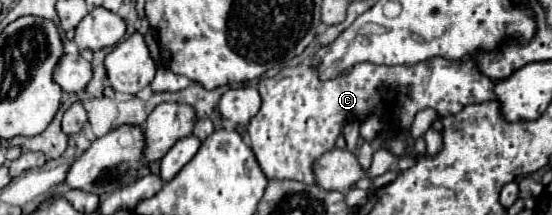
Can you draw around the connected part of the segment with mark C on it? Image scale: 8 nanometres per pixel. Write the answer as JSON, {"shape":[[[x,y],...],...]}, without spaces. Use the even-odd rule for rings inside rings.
{"shape":[[[432,57],[424,63],[418,63],[414,67],[406,65],[374,65],[374,63],[358,63],[350,69],[348,75],[342,75],[340,79],[318,79],[318,71],[312,67],[298,65],[294,69],[294,75],[272,79],[262,79],[258,83],[258,91],[262,97],[260,111],[250,119],[248,135],[250,135],[250,147],[256,153],[256,159],[268,179],[294,179],[304,181],[308,185],[314,185],[314,163],[330,149],[336,147],[336,139],[342,133],[342,129],[352,121],[364,121],[372,115],[380,117],[382,121],[382,147],[386,147],[388,137],[396,139],[408,139],[410,137],[410,125],[414,121],[414,115],[426,107],[432,107],[438,111],[440,117],[454,115],[462,111],[462,107],[470,103],[484,103],[496,99],[494,95],[494,81],[482,75],[478,71],[478,65],[474,59],[462,61],[448,61],[444,57]]]}

